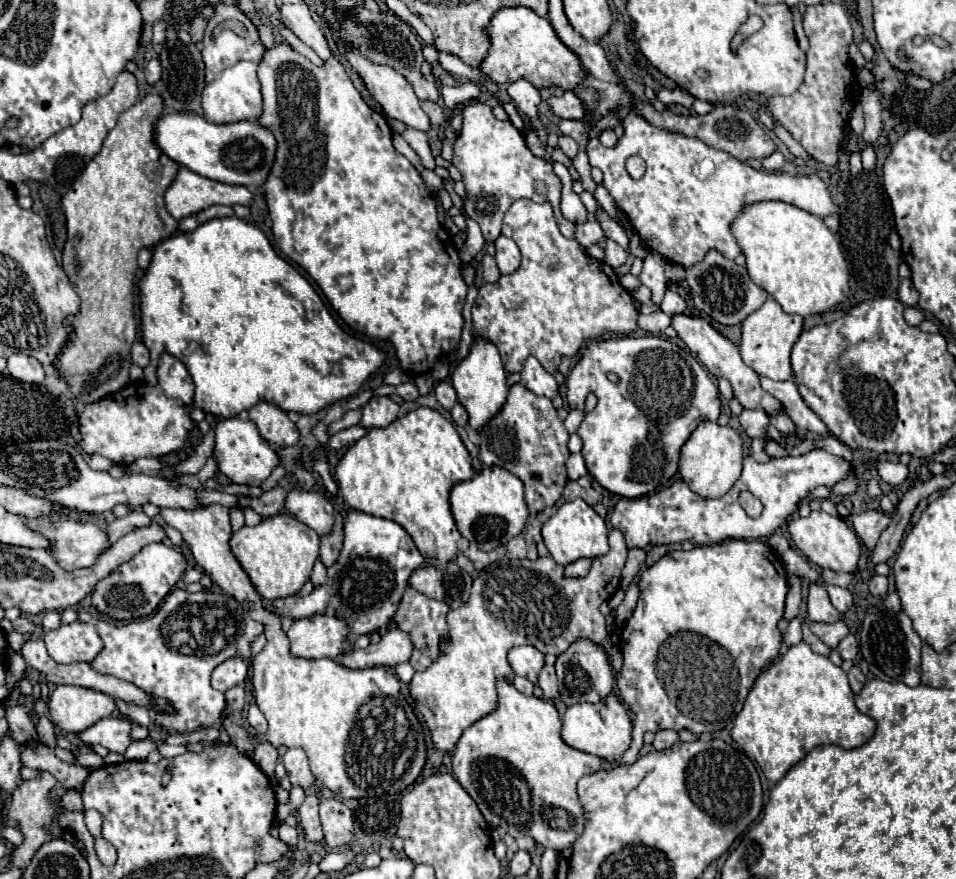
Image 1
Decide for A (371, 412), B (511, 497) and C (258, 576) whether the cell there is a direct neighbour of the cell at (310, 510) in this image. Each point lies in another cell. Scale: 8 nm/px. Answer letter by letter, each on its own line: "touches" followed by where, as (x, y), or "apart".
A: apart
B: apart
C: touches (303, 523)

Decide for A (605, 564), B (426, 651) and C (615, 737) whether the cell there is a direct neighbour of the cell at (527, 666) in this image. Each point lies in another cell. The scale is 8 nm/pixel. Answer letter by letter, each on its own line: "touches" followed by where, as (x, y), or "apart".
A: touches (517, 646)
B: apart
C: apart

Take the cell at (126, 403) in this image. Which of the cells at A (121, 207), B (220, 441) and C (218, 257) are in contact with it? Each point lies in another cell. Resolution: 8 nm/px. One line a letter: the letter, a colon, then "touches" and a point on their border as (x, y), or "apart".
A: touches (103, 397)
B: apart
C: touches (191, 379)

